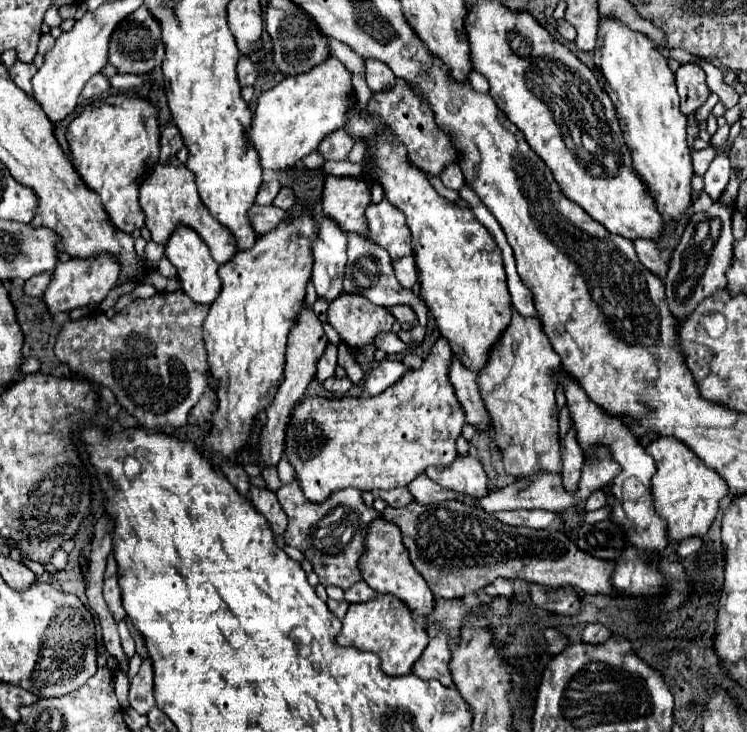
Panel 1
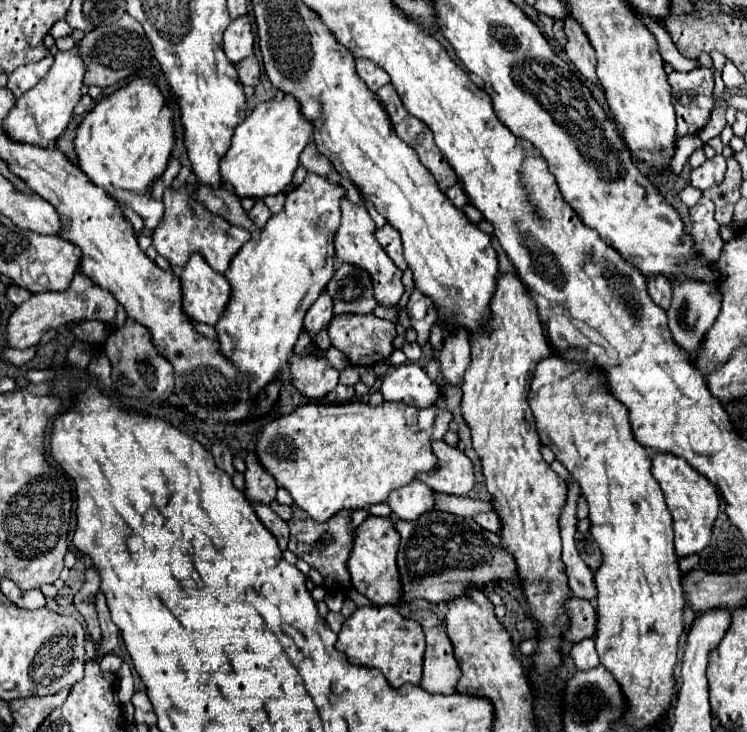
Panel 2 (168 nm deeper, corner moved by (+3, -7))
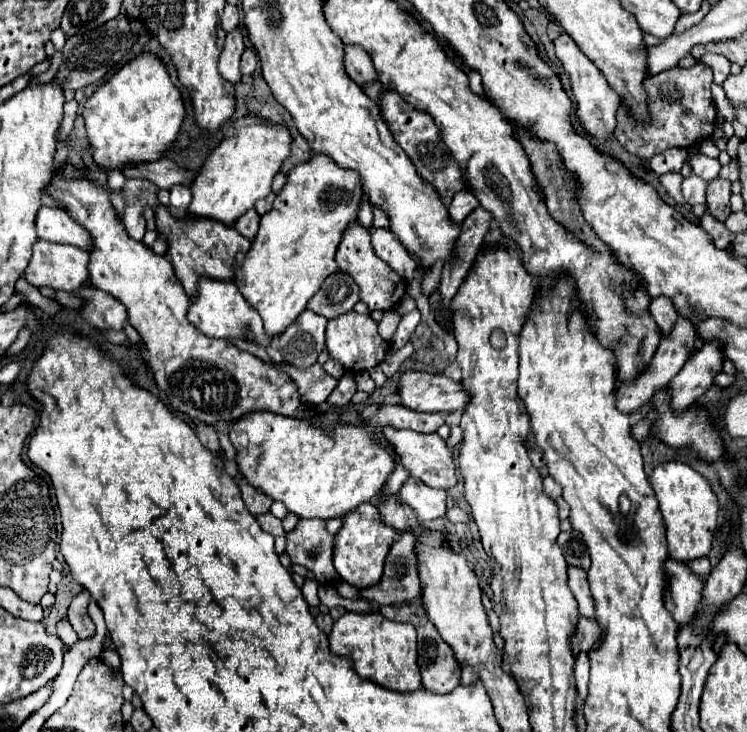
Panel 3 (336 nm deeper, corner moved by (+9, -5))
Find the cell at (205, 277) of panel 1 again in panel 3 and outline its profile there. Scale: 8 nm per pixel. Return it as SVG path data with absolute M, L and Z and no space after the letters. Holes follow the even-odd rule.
M199 277L197 281L197 291L191 297L191 305L187 309L187 319L207 337L217 337L217 339L251 339L261 347L267 347L271 343L269 337L265 337L265 329L261 323L261 317L257 311L241 297L239 289L235 287L233 281L219 281L219 279L209 279L209 277Z

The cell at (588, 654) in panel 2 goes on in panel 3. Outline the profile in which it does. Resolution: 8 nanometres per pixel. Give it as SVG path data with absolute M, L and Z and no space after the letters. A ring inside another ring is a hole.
M579 653L575 659L575 679L577 679L577 691L585 699L587 697L587 683L589 683L589 657L587 653Z

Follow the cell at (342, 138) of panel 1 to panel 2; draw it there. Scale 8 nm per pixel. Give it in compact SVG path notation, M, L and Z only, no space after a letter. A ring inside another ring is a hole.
M313 141L303 149L303 153L301 153L301 157L299 157L299 163L301 163L307 171L317 173L317 175L323 175L323 177L327 177L327 175L333 171L331 163L325 159L325 155L319 155L319 151L317 151L317 147L315 147Z

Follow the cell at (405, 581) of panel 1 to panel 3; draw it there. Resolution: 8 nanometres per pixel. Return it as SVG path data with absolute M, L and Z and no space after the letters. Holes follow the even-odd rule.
M373 503L359 505L353 513L347 513L341 531L335 535L335 549L333 549L333 563L341 579L357 589L377 585L377 581L381 581L383 561L397 537L399 531L381 521L381 513Z

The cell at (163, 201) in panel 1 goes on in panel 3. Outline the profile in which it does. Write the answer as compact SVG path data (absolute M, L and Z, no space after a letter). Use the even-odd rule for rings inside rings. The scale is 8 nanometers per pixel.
M157 205L155 209L155 223L157 233L167 241L167 253L171 255L171 263L175 269L177 279L181 281L187 295L195 293L197 279L199 277L211 277L211 279L233 279L233 269L229 265L231 257L235 257L237 251L249 251L251 241L247 237L241 237L233 227L207 219L207 217L173 217L169 213L169 207Z

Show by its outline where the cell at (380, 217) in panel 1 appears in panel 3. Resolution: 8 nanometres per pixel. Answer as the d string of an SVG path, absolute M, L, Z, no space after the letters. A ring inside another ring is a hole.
M375 229L371 235L371 243L375 253L389 263L389 267L401 275L405 281L411 281L417 271L417 261L407 253L407 249L399 243L399 239L389 229Z

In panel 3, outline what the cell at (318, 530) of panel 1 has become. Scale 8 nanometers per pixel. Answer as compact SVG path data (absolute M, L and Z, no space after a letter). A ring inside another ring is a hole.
M299 519L297 527L287 533L287 553L293 563L299 563L313 571L317 575L317 581L323 585L335 585L337 573L333 567L333 547L335 547L335 537L327 531L325 521L313 521L313 519Z

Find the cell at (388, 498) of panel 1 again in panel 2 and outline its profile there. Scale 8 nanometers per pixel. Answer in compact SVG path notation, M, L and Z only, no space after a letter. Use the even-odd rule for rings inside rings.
M413 479L409 485L391 491L387 503L399 519L415 521L435 509L435 491L419 479Z

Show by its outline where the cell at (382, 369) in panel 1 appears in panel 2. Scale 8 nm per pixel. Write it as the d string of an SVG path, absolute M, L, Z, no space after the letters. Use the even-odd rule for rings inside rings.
M407 363L385 375L381 383L385 401L403 401L413 407L431 407L441 399L439 383L431 381L417 363Z

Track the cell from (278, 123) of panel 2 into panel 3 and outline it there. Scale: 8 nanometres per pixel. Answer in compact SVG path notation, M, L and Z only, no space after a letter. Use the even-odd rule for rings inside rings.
M257 121L235 129L231 137L225 137L207 157L203 169L193 181L193 201L189 213L195 217L213 217L233 225L247 209L271 193L275 175L279 173L285 157L289 157L289 145L293 137L285 125Z

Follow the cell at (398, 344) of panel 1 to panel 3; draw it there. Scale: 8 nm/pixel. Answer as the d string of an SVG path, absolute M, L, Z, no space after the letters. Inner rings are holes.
M387 311L385 313L385 317L379 321L379 335L385 339L385 341L389 341L391 337L393 337L393 333L395 333L395 329L397 329L397 323L399 323L399 313L397 311Z

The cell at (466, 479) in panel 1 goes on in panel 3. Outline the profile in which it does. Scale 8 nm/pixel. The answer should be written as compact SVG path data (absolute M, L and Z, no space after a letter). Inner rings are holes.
M385 429L385 439L397 449L397 455L401 457L401 465L409 471L411 477L421 479L425 485L435 487L435 489L451 489L457 485L455 477L455 459L447 443L437 435L437 433L415 433L407 429Z

